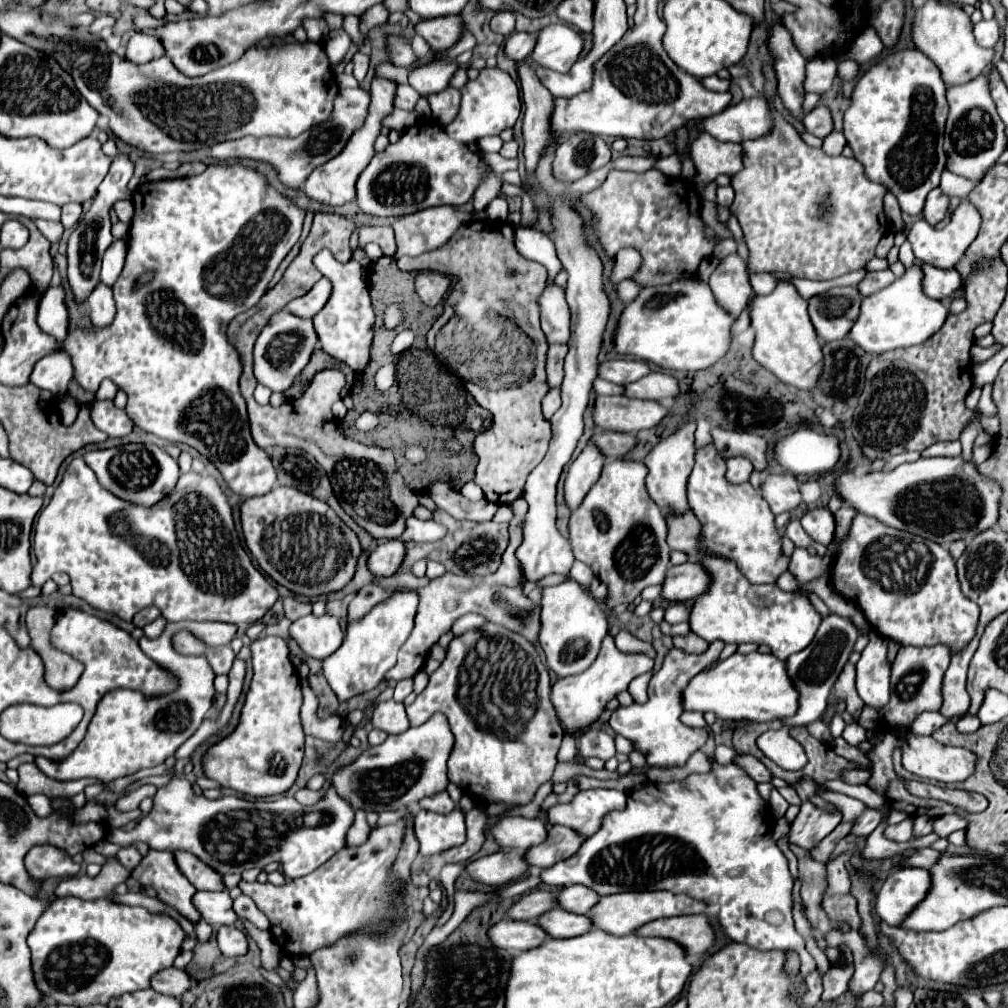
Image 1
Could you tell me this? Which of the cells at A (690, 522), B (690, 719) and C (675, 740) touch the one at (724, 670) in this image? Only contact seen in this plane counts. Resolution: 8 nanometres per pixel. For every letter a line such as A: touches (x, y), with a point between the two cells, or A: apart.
A: touches (778, 657)
B: touches (692, 710)
C: touches (685, 686)

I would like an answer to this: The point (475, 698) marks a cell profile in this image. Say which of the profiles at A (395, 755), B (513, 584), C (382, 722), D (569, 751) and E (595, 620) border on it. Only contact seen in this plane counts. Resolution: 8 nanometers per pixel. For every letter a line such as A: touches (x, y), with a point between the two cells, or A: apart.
A: touches (450, 732)
B: touches (511, 630)
C: touches (407, 716)
D: touches (559, 747)
E: touches (547, 667)

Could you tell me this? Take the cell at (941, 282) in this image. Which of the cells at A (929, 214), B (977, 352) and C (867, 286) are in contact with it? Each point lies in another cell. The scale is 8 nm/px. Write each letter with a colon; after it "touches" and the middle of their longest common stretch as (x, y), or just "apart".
A: apart
B: apart
C: apart

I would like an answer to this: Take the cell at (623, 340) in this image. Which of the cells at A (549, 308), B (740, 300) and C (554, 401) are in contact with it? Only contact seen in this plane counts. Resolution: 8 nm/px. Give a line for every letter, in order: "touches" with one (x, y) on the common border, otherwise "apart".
A: apart
B: touches (718, 303)
C: apart

